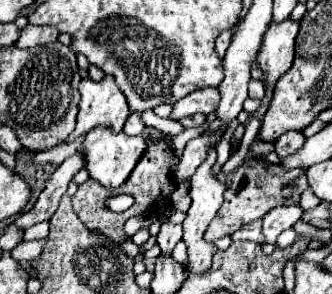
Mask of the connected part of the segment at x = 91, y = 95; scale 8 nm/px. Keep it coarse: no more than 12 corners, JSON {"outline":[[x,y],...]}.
{"outline":[[112,76],[82,80],[76,128],[122,132],[130,108]]}

